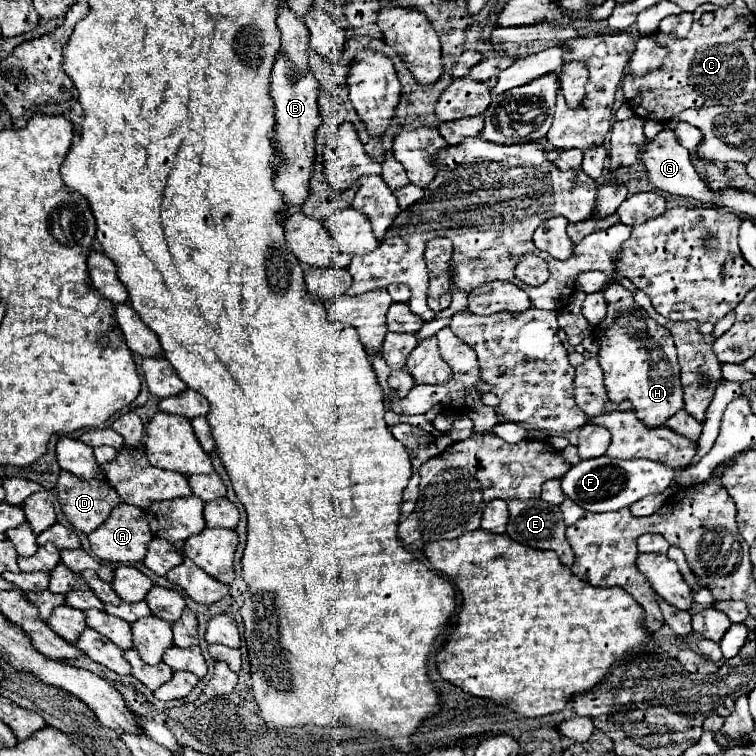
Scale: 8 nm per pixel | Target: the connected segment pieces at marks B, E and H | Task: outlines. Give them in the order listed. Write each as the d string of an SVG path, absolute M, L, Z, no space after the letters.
M283 52L277 54L273 72L271 72L271 98L275 102L275 144L279 146L279 154L285 160L285 164L279 168L275 176L275 188L283 194L283 202L287 208L301 206L309 194L309 178L313 172L313 156L315 156L315 130L321 124L321 116L317 110L317 88L319 82L315 82L315 76L311 74L311 68L307 68L303 74L295 76L295 66L287 62L287 56Z
M541 498L535 500L515 500L509 502L509 522L507 522L507 536L511 536L515 542L539 548L539 550L555 550L559 560L565 566L573 564L573 550L565 538L565 522L561 516L559 506L553 506L549 502L543 502Z
M613 282L605 288L607 316L595 326L593 338L599 344L599 364L605 372L607 396L613 402L631 400L637 418L647 426L661 426L669 416L683 408L683 388L679 382L677 350L671 334L657 324L633 300L633 294Z

